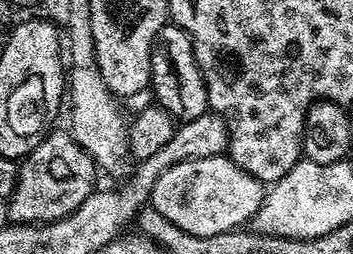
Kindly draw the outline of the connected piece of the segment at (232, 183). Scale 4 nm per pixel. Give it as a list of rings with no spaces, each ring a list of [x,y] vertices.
[[[228,156],[176,162],[157,178],[151,205],[183,232],[210,238],[244,227],[261,207],[262,183],[241,170]]]

